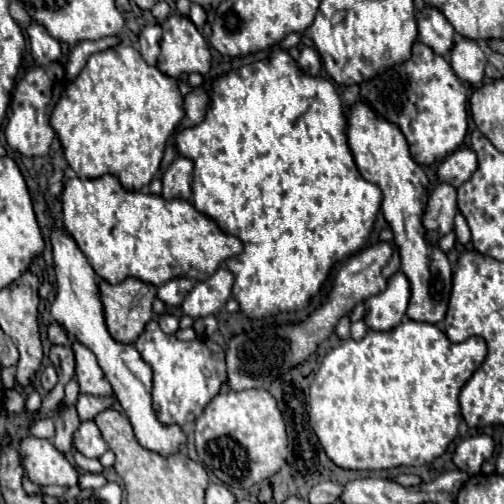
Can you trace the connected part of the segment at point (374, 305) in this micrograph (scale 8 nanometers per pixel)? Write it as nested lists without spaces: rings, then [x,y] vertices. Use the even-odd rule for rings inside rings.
[[[397,272],[395,276],[391,276],[383,292],[365,300],[367,308],[365,324],[371,330],[381,330],[381,332],[395,328],[405,316],[409,296],[411,288],[407,276],[403,272]]]

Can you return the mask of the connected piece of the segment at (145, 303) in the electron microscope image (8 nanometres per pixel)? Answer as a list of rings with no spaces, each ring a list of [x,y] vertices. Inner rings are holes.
[[[125,278],[119,284],[109,284],[105,280],[99,282],[99,296],[103,302],[103,310],[105,310],[107,330],[117,342],[133,344],[137,340],[137,336],[143,332],[145,324],[153,318],[151,304],[153,304],[155,294],[157,294],[157,288],[153,284],[147,284],[137,278]]]

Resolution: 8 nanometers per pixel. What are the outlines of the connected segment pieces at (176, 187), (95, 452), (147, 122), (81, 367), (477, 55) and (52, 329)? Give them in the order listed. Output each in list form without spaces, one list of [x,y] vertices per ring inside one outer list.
[[[177,156],[163,174],[163,198],[189,200],[191,198],[191,180],[193,180],[193,162],[185,156]]]
[[[93,420],[81,422],[81,426],[73,434],[73,446],[87,458],[99,458],[109,448]]]
[[[119,44],[115,46],[115,50],[107,48],[89,56],[73,86],[67,86],[67,90],[55,104],[49,124],[61,142],[67,164],[75,170],[79,178],[115,174],[127,190],[137,192],[145,190],[153,176],[159,172],[167,138],[179,126],[183,116],[183,96],[177,88],[177,80],[149,66],[133,46]]]
[[[75,342],[73,344],[75,350],[75,358],[77,358],[77,370],[75,370],[75,378],[81,386],[81,394],[91,394],[91,396],[113,396],[111,384],[109,380],[103,376],[93,352],[89,348],[85,348],[83,344]]]
[[[461,38],[459,42],[453,44],[451,48],[451,68],[455,70],[455,74],[469,82],[469,84],[479,84],[485,76],[485,54],[479,48],[479,44],[475,40],[469,38]]]
[[[51,324],[49,326],[49,340],[53,342],[53,344],[67,344],[67,332],[63,330],[63,326],[61,324]]]

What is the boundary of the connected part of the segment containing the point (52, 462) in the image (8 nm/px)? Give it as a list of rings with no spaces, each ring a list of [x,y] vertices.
[[[27,436],[19,444],[19,454],[25,474],[33,484],[61,488],[77,484],[77,468],[53,446],[51,440]]]

